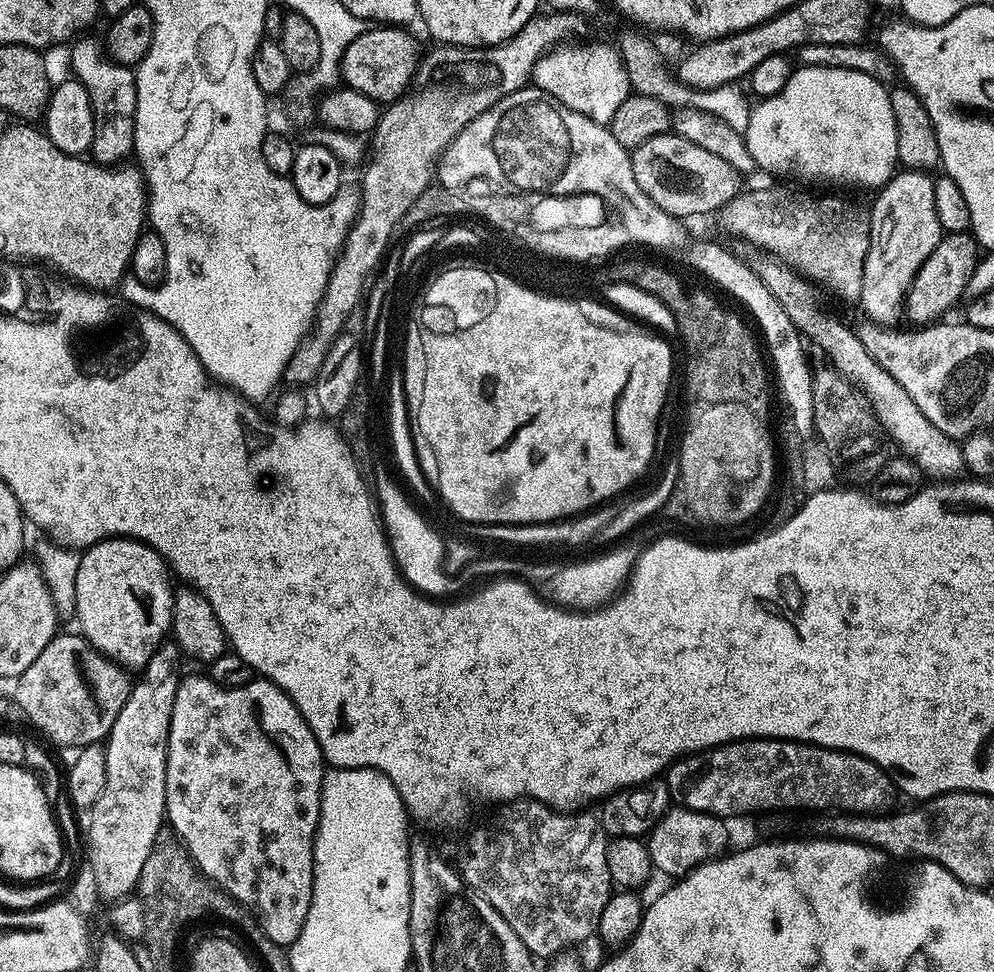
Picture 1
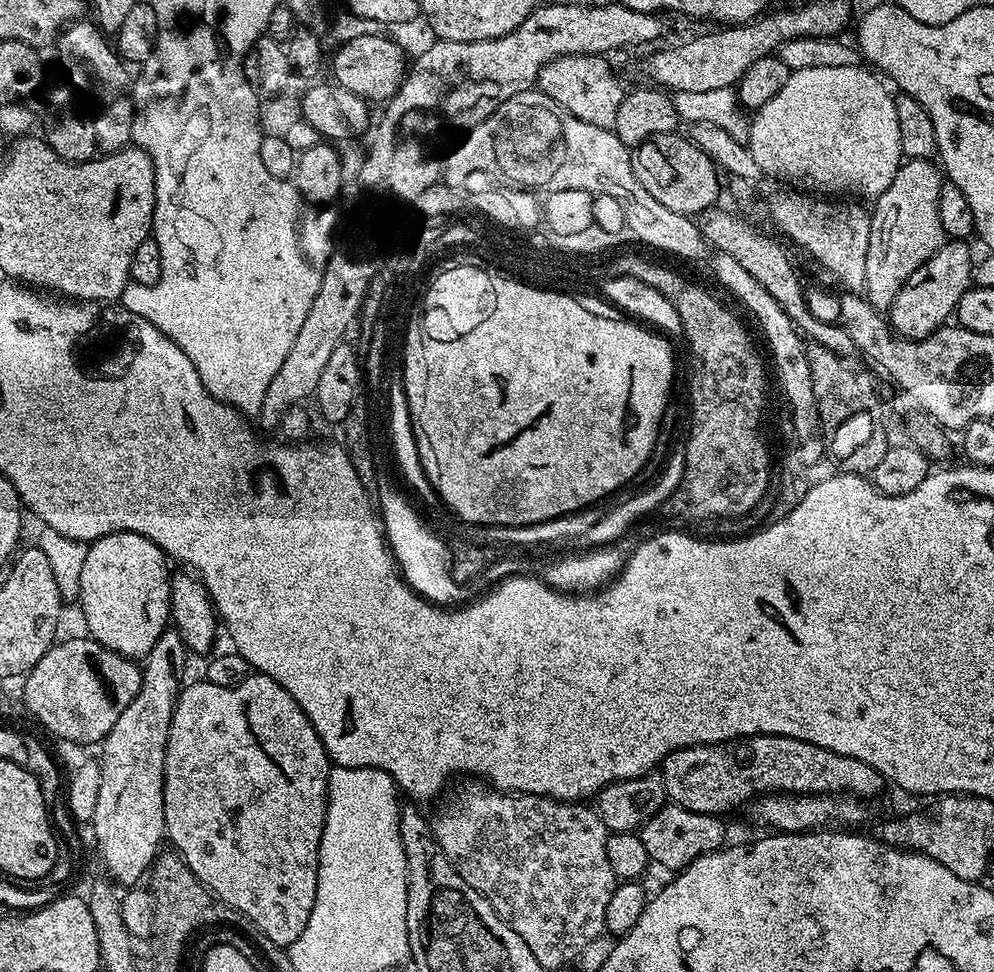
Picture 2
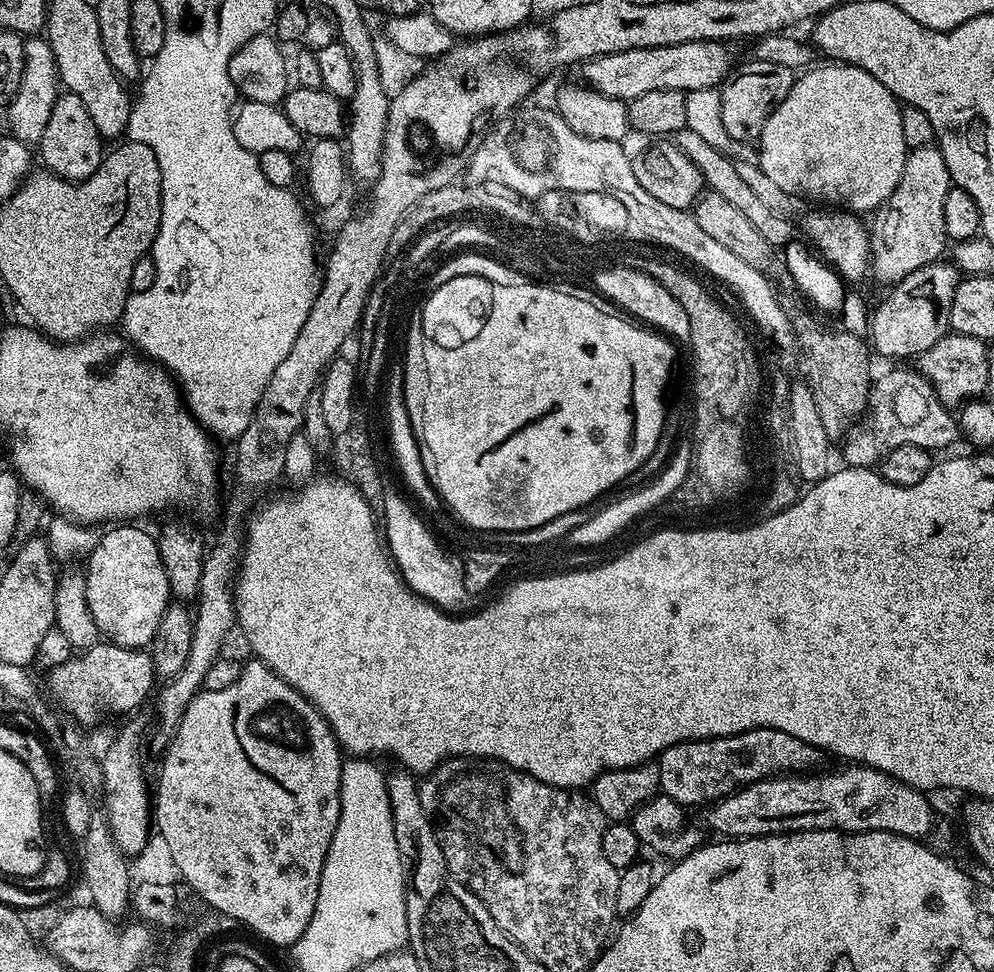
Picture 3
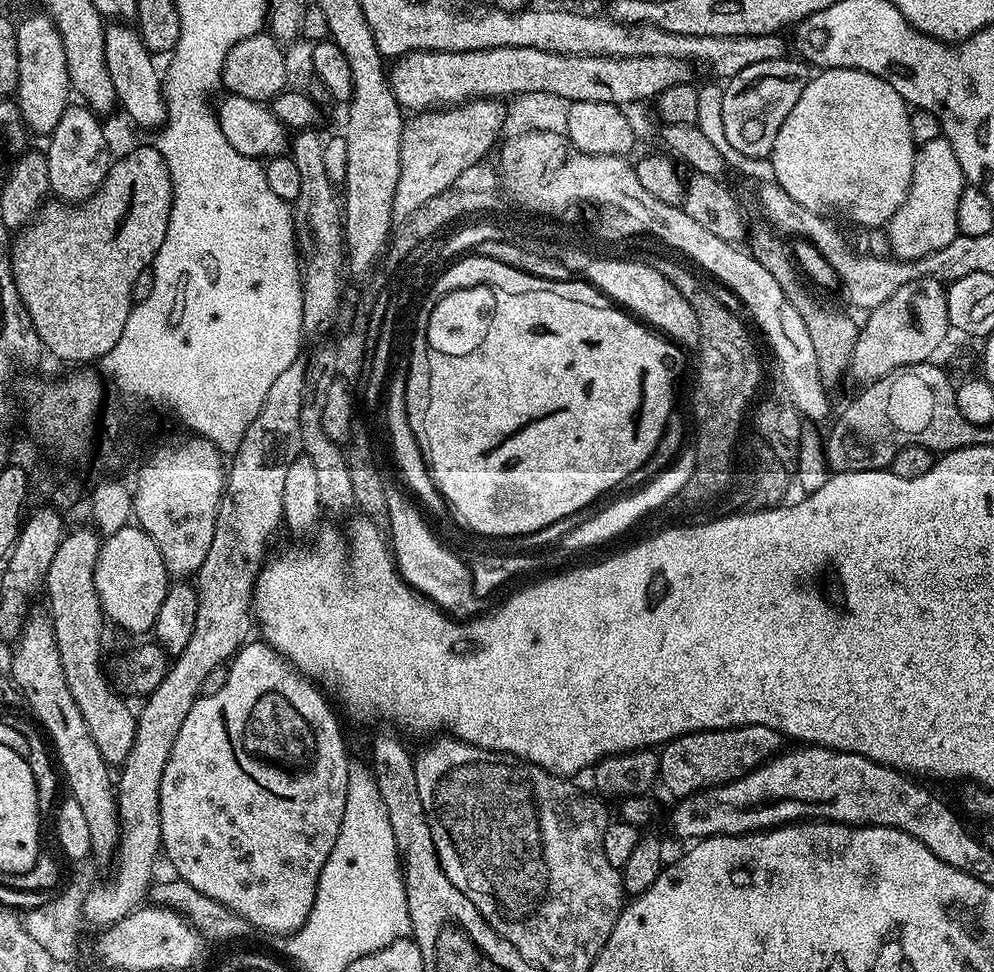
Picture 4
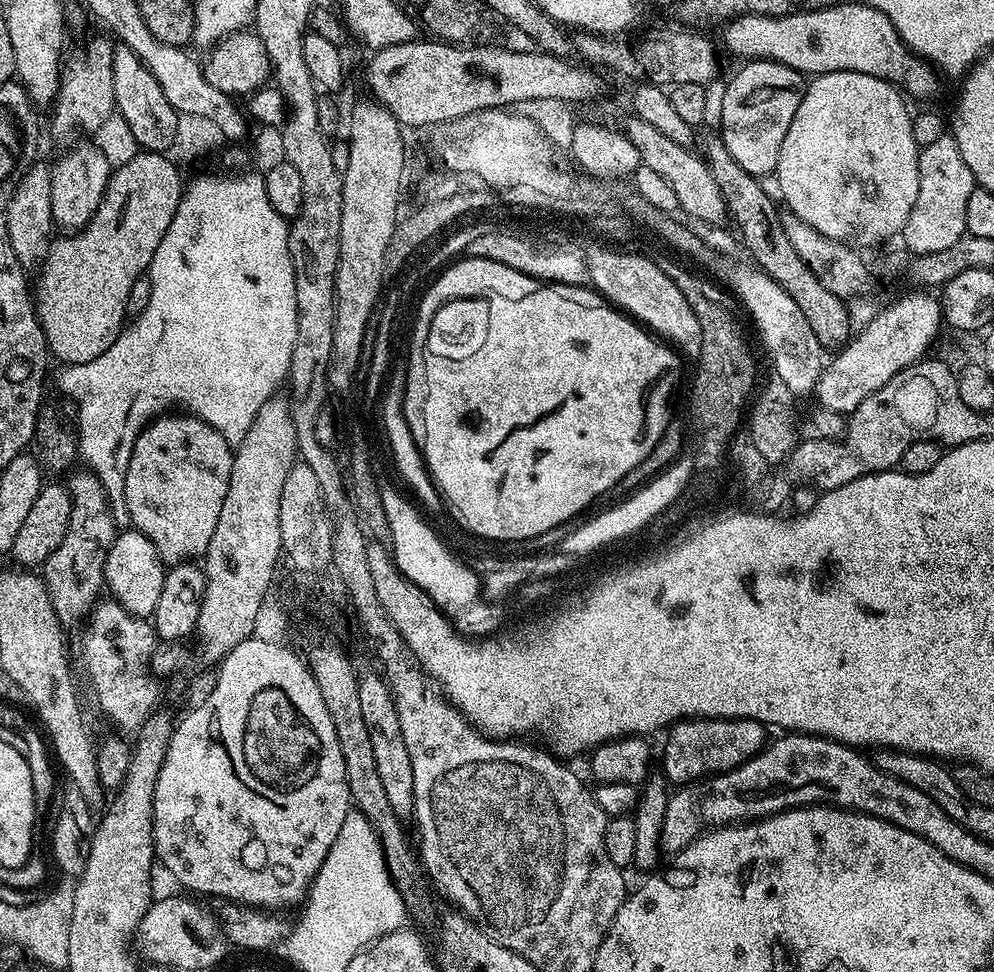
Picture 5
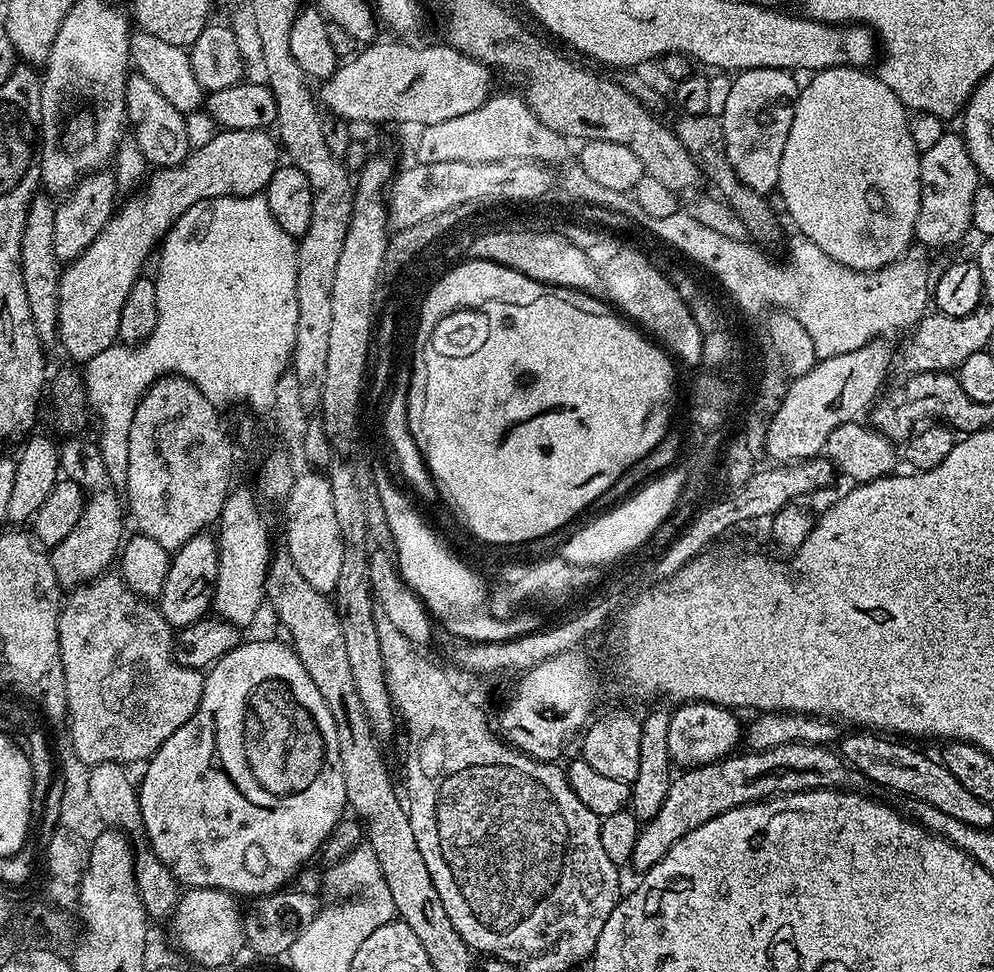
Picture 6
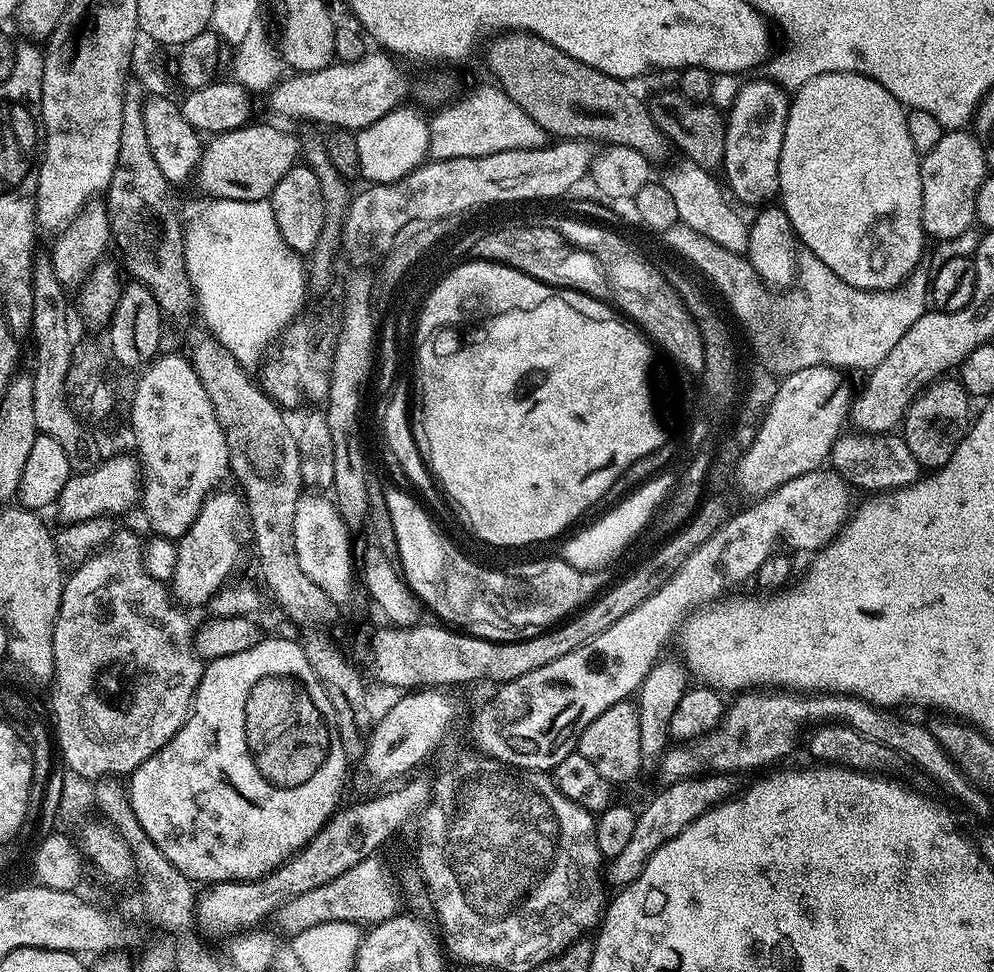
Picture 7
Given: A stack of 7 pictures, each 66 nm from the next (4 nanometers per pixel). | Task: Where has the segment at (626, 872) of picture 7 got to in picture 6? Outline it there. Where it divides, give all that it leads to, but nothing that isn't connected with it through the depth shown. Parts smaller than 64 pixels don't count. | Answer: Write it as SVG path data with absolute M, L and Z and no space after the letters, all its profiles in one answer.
M787 744L761 752L744 750L706 766L689 768L673 779L658 814L654 814L652 820L643 821L638 840L634 842L631 867L636 867L640 874L647 872L667 856L674 842L690 834L690 830L698 830L698 826L710 822L710 818L726 814L726 810L770 800L786 792L805 792L815 788L856 790L861 787L859 784L862 784L860 773L823 744Z

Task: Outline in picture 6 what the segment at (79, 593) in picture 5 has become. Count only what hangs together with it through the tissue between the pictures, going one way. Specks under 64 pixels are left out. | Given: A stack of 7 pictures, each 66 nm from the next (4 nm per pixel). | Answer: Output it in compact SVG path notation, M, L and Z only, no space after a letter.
M68 438L59 445L60 453L60 470L67 479L73 482L84 491L86 499L84 501L84 509L78 518L78 522L74 522L74 530L70 530L70 534L66 534L66 538L62 538L62 542L58 542L55 548L51 549L52 565L54 566L54 574L58 578L61 589L71 590L79 588L82 584L90 584L99 581L100 577L109 571L108 567L113 567L114 561L117 559L118 553L126 539L126 531L124 532L124 516L126 520L126 504L114 487L110 474L106 470L106 462L102 462L102 454L100 453L100 445L95 439L82 440L84 438Z

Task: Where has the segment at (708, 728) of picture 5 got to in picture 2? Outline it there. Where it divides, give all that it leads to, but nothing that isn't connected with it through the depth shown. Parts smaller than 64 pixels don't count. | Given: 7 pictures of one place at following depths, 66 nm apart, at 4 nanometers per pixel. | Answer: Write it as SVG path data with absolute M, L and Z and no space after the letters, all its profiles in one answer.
M741 736L739 740L724 740L720 744L699 744L693 748L674 750L664 759L662 775L664 794L671 803L691 812L719 817L723 817L724 812L732 812L740 807L743 809L753 800L768 798L773 794L791 794L796 798L839 797L847 794L852 798L869 798L886 788L884 777L874 770L874 766L789 736Z

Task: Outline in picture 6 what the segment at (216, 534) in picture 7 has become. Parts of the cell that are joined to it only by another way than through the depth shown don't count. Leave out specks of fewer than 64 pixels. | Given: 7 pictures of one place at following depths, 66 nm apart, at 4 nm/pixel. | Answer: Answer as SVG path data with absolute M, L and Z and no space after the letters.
M201 534L190 538L179 550L171 553L168 562L168 573L166 582L162 582L162 590L158 597L158 612L168 624L173 624L177 630L191 628L194 622L205 619L212 608L212 591L216 588L218 578L218 540L215 535Z

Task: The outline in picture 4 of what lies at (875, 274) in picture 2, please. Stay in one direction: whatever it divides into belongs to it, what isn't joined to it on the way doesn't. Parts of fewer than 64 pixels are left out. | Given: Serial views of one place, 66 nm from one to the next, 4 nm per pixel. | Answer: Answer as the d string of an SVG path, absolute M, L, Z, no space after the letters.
M943 135L934 138L934 142L919 145L914 158L914 168L910 190L891 216L886 225L891 255L897 260L911 262L950 246L956 237L958 226L958 198L966 186L962 166L954 158L954 150Z

